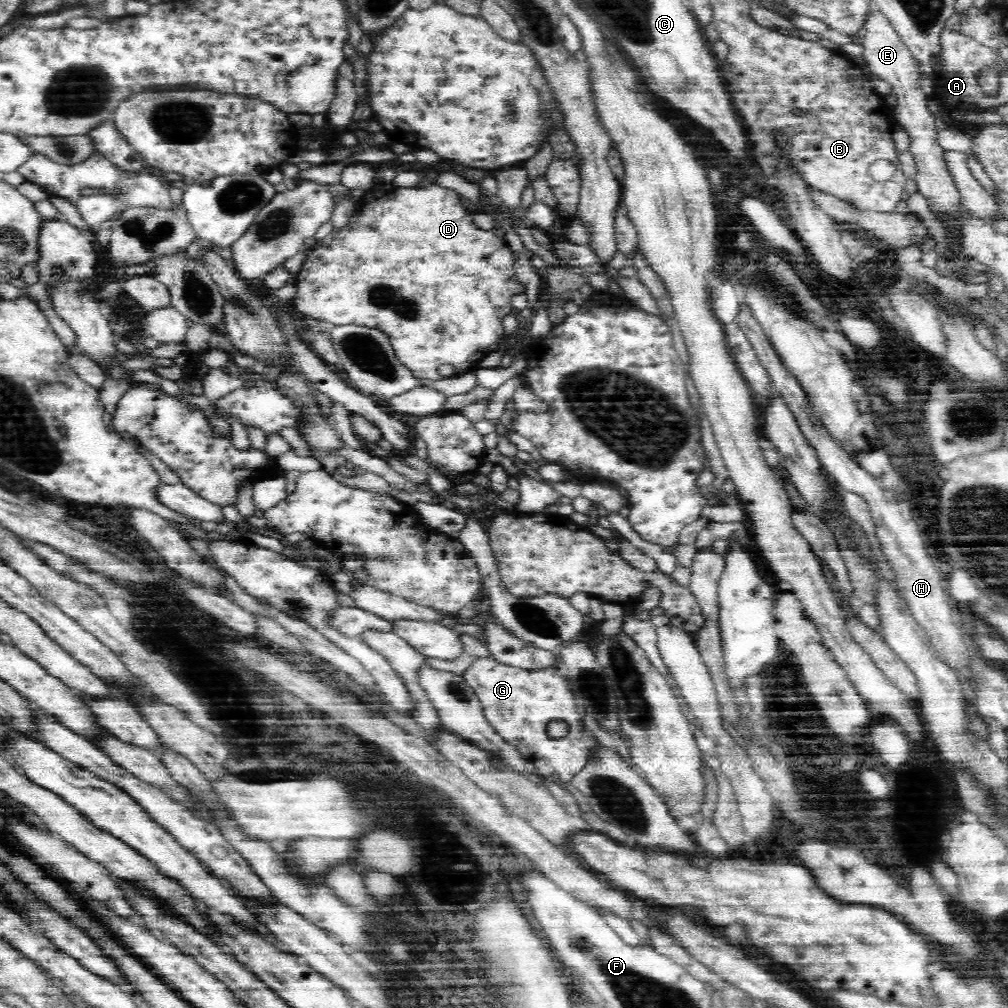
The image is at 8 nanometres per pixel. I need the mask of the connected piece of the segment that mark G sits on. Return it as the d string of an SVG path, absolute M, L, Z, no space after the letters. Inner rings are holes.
M492 655L478 658L463 674L482 701L488 722L508 742L520 746L522 754L534 761L540 774L555 776L560 782L571 780L587 762L590 735L582 729L582 718L567 686L568 679L562 674L505 665ZM551 722L566 724L566 734L550 736L547 730Z

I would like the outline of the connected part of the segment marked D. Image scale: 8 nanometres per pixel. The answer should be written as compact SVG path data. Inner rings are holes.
M379 181L375 186L364 190L364 194L358 200L357 210L350 216L348 224L344 228L335 230L330 238L324 240L320 246L308 251L306 263L295 280L297 293L293 302L298 312L303 316L327 320L332 324L363 324L370 328L379 328L390 337L397 359L415 377L440 380L444 378L438 371L438 367L442 364L454 366L454 374L451 377L459 377L472 372L478 363L490 354L490 346L498 342L500 336L504 334L502 320L514 309L510 299L514 294L525 292L525 286L515 278L514 255L505 239L498 238L493 231L483 230L476 226L459 198L460 195L455 191L436 184L427 184L424 187L400 187Z

